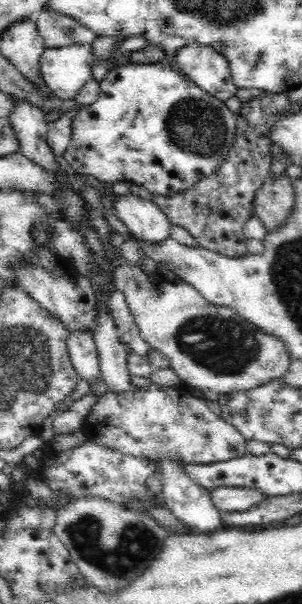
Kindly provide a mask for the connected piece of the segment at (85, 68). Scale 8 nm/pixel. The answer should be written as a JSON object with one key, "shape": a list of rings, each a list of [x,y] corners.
{"shape":[[[90,44],[45,48],[39,56],[39,75],[53,98],[66,106],[93,79],[94,53]]]}

